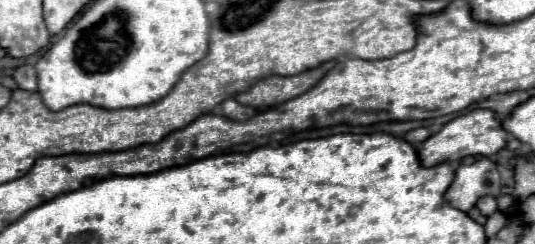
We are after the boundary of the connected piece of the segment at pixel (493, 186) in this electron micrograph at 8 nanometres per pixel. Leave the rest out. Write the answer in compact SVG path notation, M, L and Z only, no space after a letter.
M482 158L470 166L460 164L456 168L456 176L446 190L444 200L462 212L468 212L482 196L500 196L500 186L500 174L494 162Z

